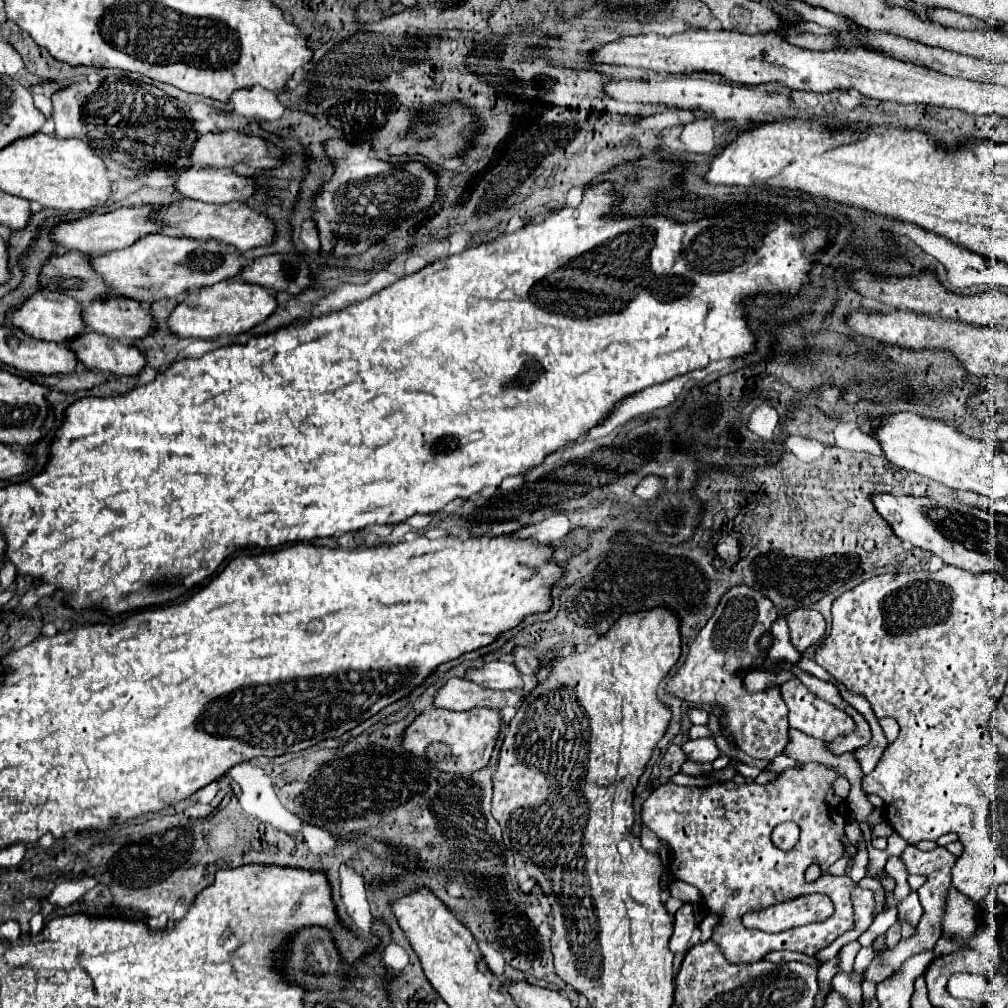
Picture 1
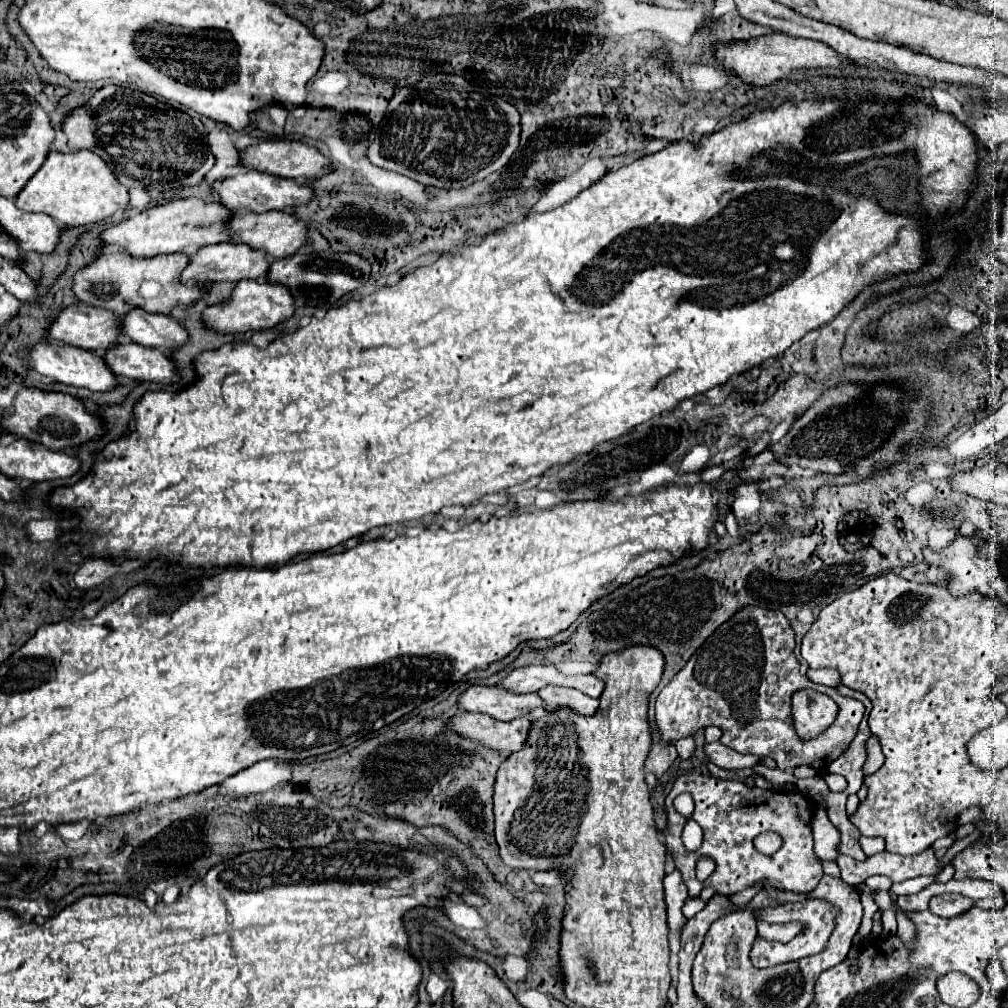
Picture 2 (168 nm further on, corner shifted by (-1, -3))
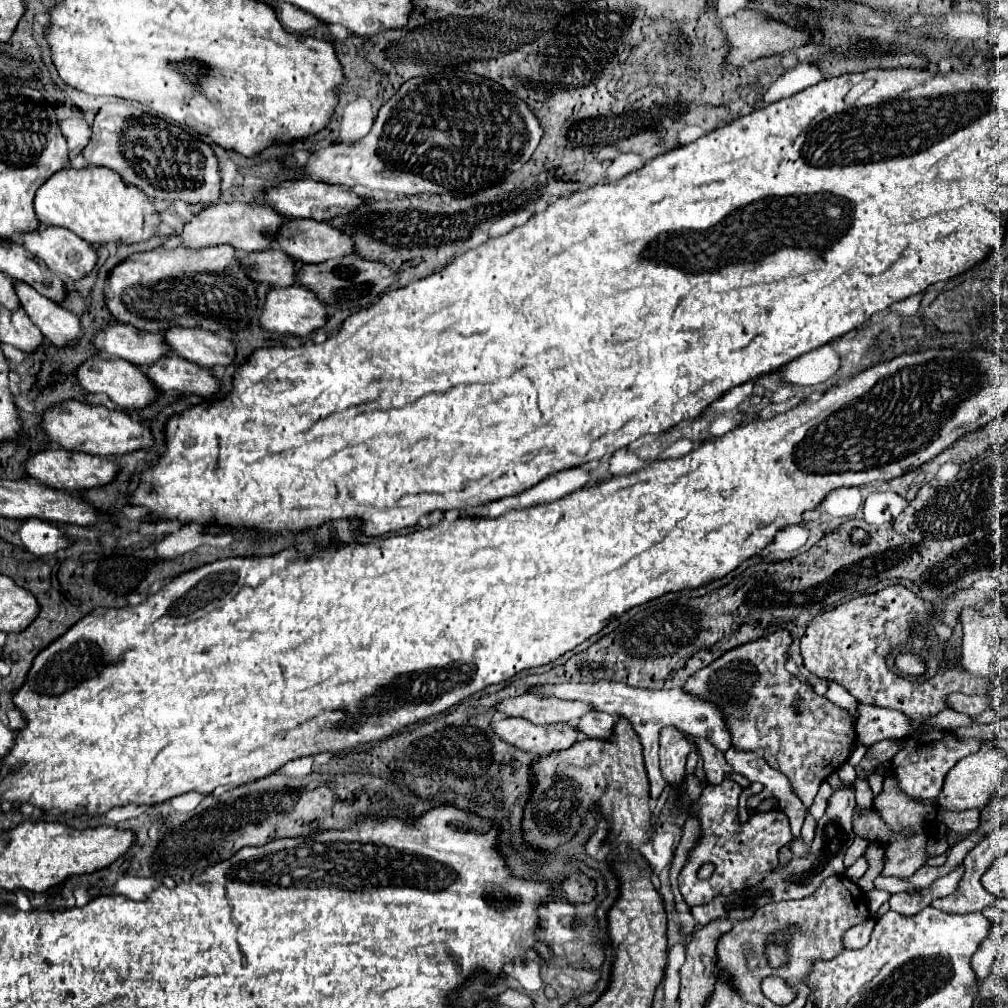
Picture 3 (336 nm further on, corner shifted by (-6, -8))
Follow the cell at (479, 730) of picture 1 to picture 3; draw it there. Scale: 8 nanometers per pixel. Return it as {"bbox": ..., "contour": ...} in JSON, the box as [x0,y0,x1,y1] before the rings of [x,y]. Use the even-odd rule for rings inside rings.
{"bbox":[493,717,577,755],"contour":[[[521,717],[495,719],[493,731],[507,743],[535,755],[549,755],[569,749],[577,741],[577,727],[571,723],[533,725]]]}

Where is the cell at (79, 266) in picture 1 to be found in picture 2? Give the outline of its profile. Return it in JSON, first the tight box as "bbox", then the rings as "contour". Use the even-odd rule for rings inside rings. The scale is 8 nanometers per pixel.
{"bbox":[72,252,210,316],"contour":[[[104,252],[74,274],[72,292],[78,302],[112,310],[118,316],[126,314],[126,310],[132,310],[134,306],[144,308],[146,312],[170,314],[176,304],[192,304],[210,286],[198,282],[182,284],[180,272],[184,270],[186,262],[188,256],[184,252],[160,254],[152,258],[134,258],[124,252]]]}

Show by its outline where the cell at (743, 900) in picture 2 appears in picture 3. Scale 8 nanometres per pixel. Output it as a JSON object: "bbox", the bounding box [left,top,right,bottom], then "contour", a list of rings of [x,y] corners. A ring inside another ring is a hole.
{"bbox":[801,811,817,844],"contour":[[[806,811],[804,823],[801,829],[801,840],[809,844],[815,837],[815,829],[817,829],[817,821],[812,815]]]}

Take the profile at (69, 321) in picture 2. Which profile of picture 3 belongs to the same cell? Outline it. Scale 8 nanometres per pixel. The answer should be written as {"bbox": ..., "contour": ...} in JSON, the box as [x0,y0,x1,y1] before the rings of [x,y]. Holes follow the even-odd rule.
{"bbox":[95,323,169,369],"contour":[[[111,323],[107,331],[99,331],[95,335],[95,343],[111,357],[127,359],[143,369],[169,355],[163,333],[147,333],[123,323]]]}

